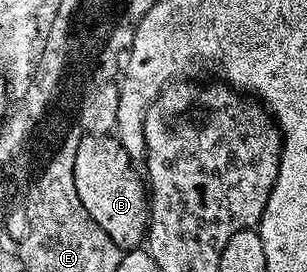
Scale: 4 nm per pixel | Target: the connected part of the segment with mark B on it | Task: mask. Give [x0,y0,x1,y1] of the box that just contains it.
[76,134,150,249]

